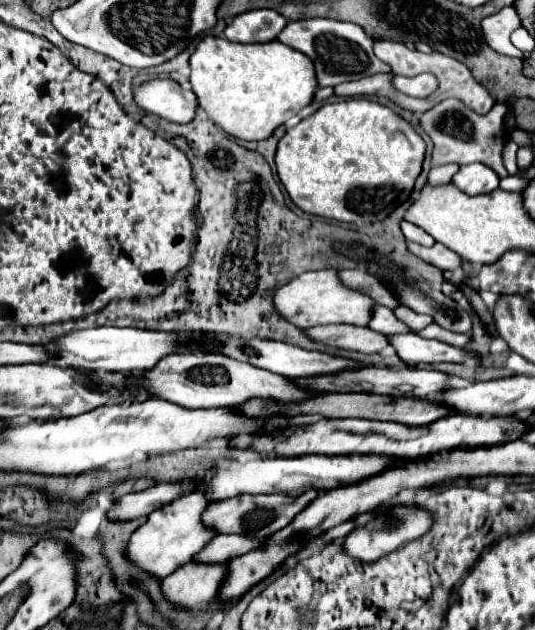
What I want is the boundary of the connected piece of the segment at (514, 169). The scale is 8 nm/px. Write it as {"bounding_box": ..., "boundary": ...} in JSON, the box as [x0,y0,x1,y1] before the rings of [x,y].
{"bounding_box":[503,138,518,176],"boundary":[[[507,138],[507,141],[505,143],[505,147],[503,149],[503,163],[505,168],[507,169],[509,175],[513,176],[516,175],[518,172],[518,166],[517,166],[517,151],[518,151],[518,146],[517,144],[512,141],[512,139]]]}

